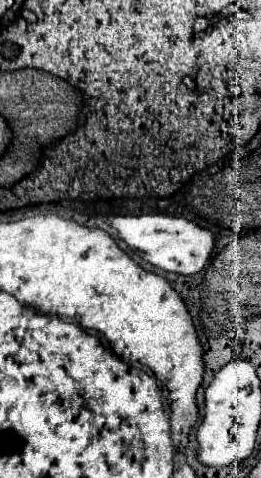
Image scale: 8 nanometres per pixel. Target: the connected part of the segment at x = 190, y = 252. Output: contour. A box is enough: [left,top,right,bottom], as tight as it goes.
[110,215,214,275]

